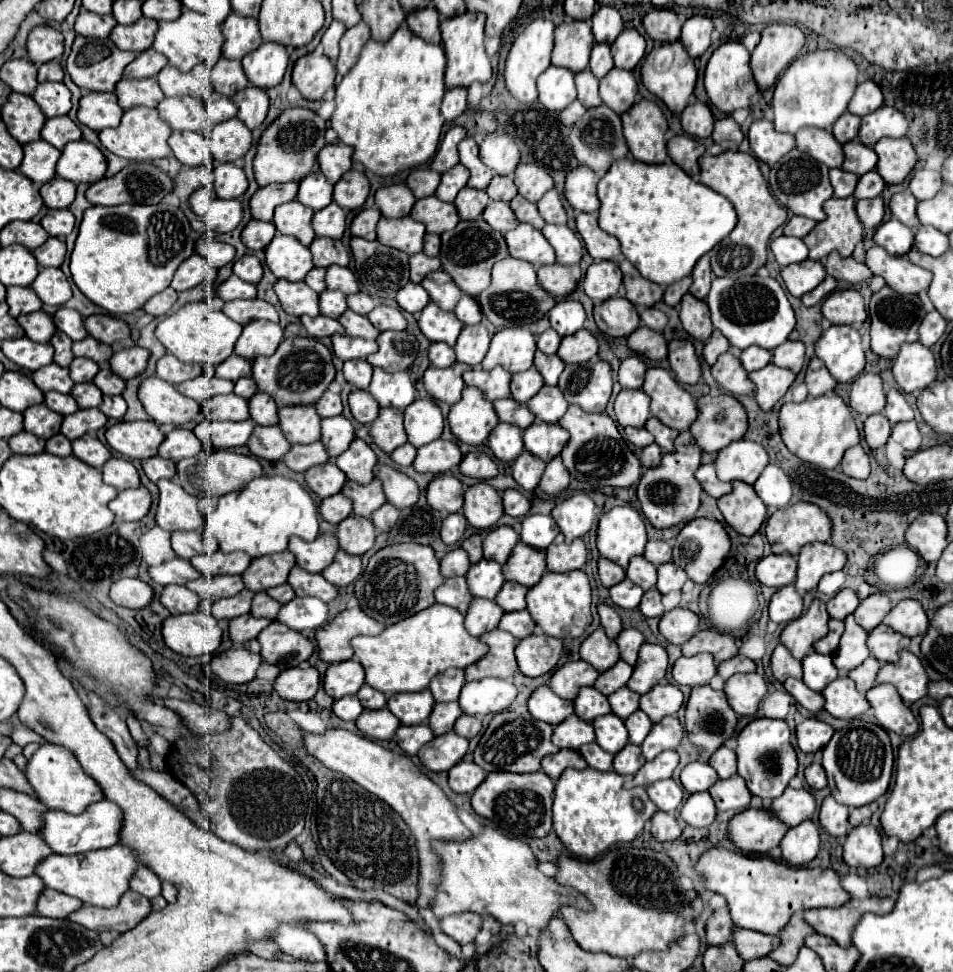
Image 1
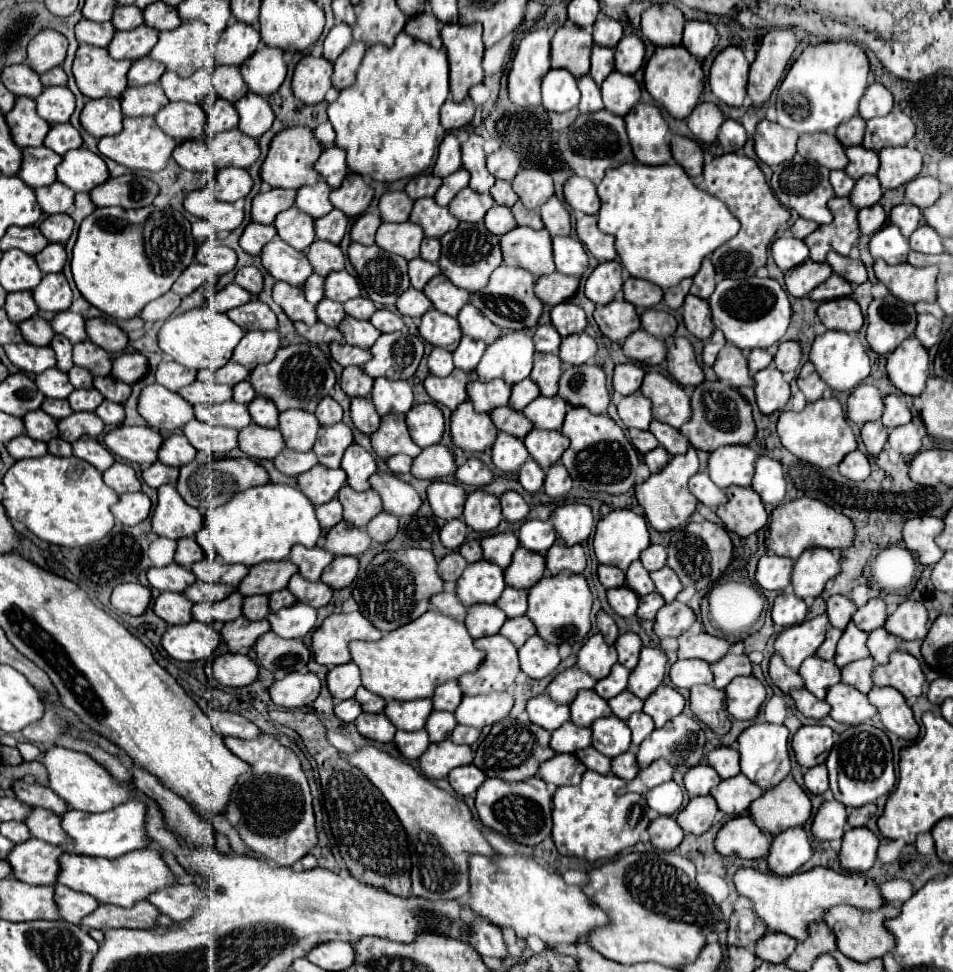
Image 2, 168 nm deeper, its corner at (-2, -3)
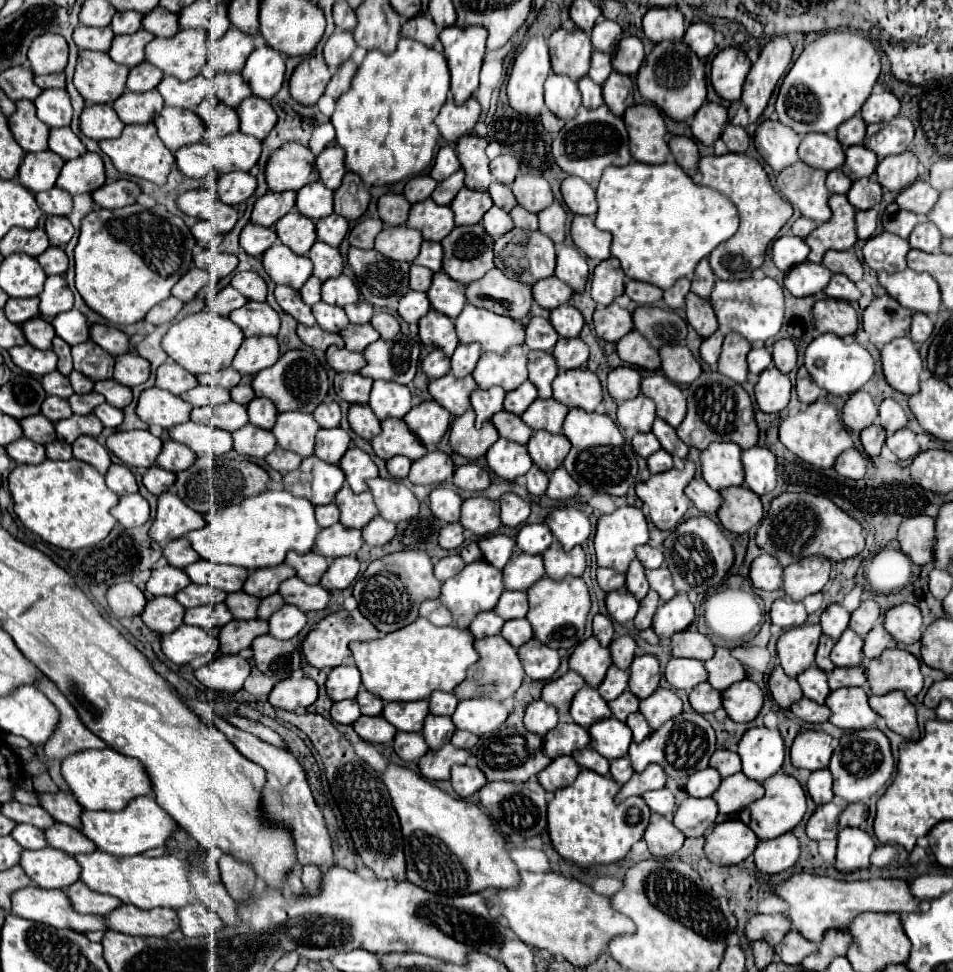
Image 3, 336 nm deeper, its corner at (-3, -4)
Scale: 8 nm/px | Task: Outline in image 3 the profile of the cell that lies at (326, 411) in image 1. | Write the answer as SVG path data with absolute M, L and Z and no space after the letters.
M336 401L320 403L312 415L320 427L338 427L340 425L340 407Z

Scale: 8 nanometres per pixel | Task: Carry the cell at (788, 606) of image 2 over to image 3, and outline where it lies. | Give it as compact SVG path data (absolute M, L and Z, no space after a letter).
M778 599L772 605L770 611L770 619L774 625L782 627L782 629L790 629L790 627L798 627L806 621L806 609L804 603L796 603L790 599Z

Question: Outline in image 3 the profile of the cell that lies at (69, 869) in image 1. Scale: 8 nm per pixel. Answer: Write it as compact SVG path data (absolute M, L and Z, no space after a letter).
M102 851L82 853L74 857L82 869L80 881L88 885L96 893L106 893L118 897L122 903L140 907L140 909L154 909L154 907L184 907L194 901L192 887L188 883L188 863L178 859L176 855L164 857L112 857Z

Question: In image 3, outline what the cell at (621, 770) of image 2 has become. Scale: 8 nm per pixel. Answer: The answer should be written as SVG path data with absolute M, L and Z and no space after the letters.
M620 757L620 759L614 759L610 761L610 775L620 783L624 785L632 775L634 775L634 769L630 765L630 757Z

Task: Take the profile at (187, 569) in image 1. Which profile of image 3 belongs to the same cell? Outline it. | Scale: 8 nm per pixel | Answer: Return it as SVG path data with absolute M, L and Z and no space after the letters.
M166 565L162 569L152 571L152 575L150 575L148 583L146 583L146 589L152 595L176 595L178 591L182 591L190 583L192 581L188 579L188 575L182 569Z

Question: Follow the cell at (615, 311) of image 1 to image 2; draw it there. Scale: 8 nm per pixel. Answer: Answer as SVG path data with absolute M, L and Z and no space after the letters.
M613 300L611 304L597 306L593 314L599 330L613 342L623 342L631 332L641 328L635 306L625 300Z

